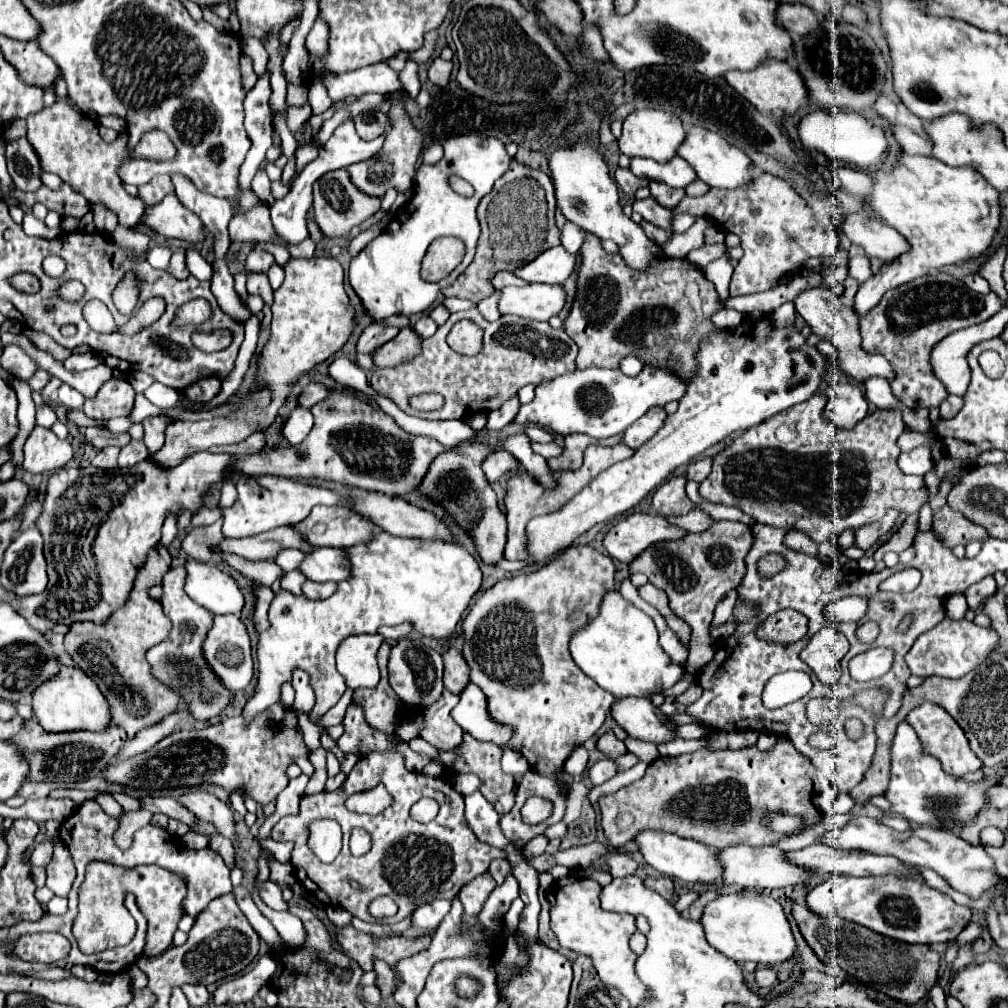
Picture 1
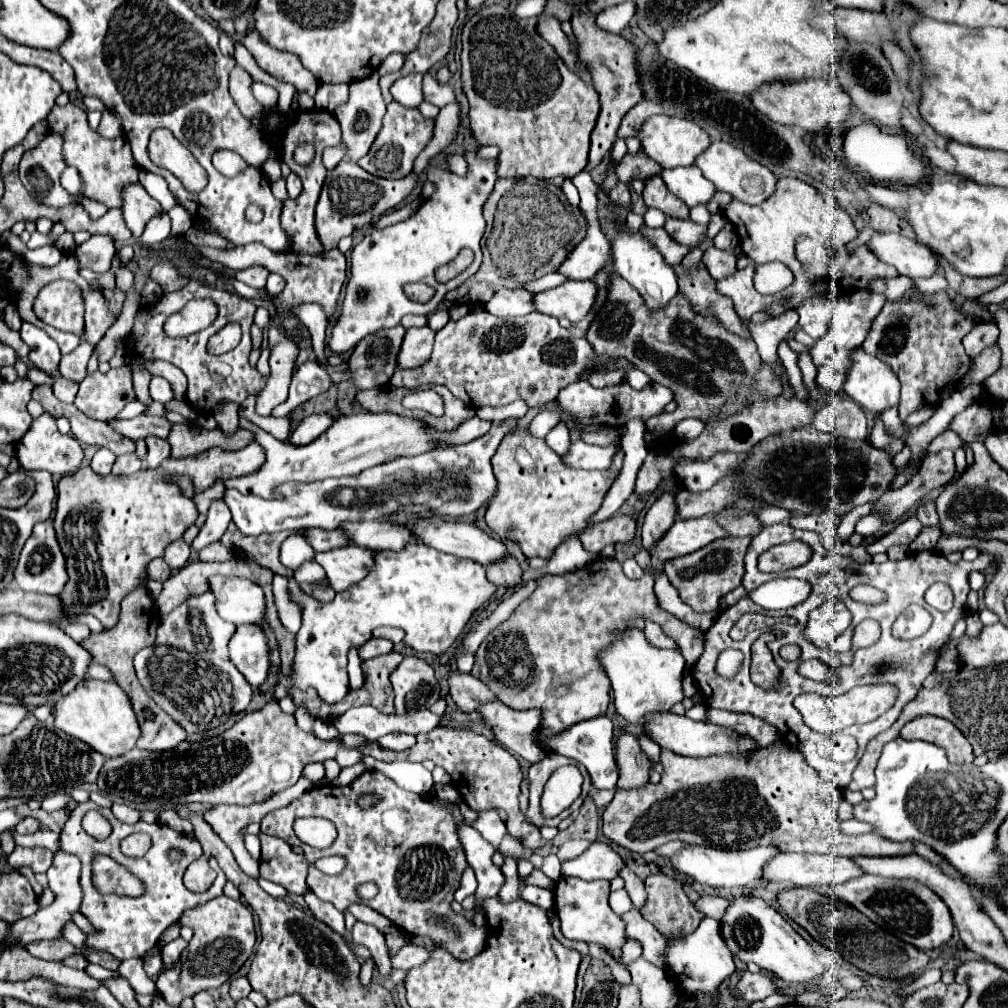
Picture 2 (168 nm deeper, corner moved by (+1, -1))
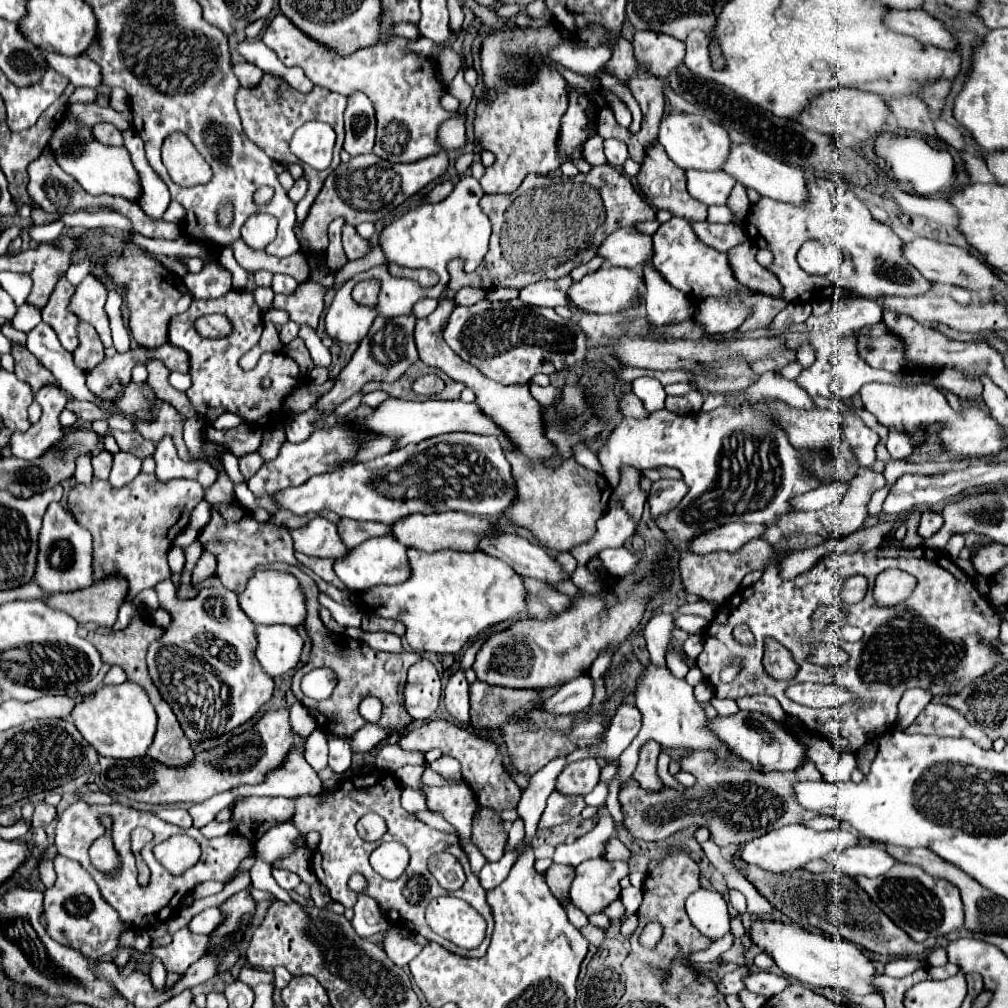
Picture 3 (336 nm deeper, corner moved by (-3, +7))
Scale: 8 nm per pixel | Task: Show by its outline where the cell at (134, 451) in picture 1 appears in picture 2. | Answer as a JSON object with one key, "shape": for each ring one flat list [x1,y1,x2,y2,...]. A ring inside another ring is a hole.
{"shape":[[136,455,132,457,118,457,112,469,112,475,132,475,136,471,142,469,142,459,138,459]]}

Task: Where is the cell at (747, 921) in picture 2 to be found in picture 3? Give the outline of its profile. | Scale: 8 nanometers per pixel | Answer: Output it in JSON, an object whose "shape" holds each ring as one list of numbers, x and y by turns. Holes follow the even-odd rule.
{"shape":[[754,919,750,925,750,941,768,953,774,963,792,979,814,985,814,987,832,987,840,993,866,995,872,993,872,975,876,973,874,963,860,951,860,945,846,939,828,939,806,931,796,923,782,923,774,919]]}

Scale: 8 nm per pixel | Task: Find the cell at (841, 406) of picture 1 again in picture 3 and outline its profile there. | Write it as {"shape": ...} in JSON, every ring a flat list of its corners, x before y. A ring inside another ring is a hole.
{"shape":[[844,415,842,431,844,431,844,437,852,445,854,453,858,457,858,463,862,467,872,465,876,461,874,447,878,443,878,435,870,427,866,427,864,421,858,415]]}

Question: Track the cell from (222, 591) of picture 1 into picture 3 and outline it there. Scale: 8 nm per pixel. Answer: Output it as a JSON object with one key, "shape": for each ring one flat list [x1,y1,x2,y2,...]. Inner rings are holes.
{"shape":[[258,571,254,577,248,579,246,589,240,593,240,609,256,623,256,625,302,625,306,617,304,595,300,591,298,581,288,573,278,571]]}

